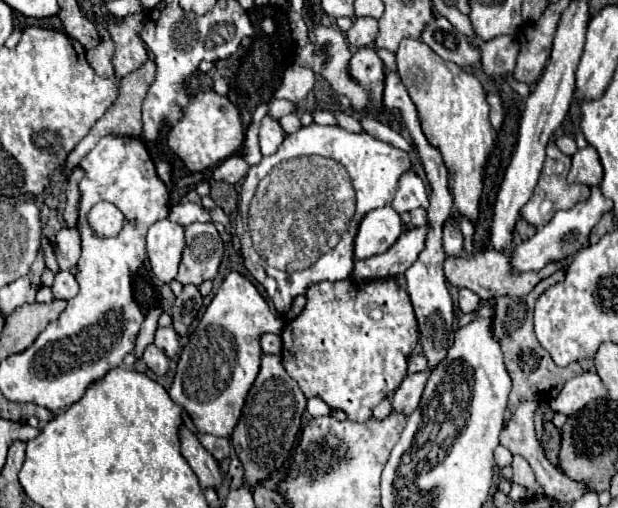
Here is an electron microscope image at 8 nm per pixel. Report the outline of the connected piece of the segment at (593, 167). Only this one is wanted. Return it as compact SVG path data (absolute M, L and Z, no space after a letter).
M586 146L572 156L568 182L586 184L586 186L598 186L602 182L602 164L600 164L596 148Z

